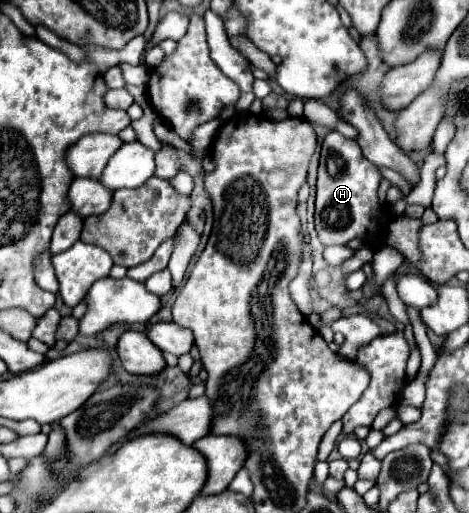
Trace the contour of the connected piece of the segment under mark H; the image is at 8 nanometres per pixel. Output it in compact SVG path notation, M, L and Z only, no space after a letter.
M329 132L321 146L321 162L319 162L319 178L317 178L317 202L315 202L315 230L319 240L325 246L337 244L337 240L353 240L363 238L369 240L369 246L379 246L385 240L385 230L391 216L383 210L385 218L371 220L371 216L379 214L377 188L379 188L379 168L363 158L361 148L355 140L341 136L339 132Z

